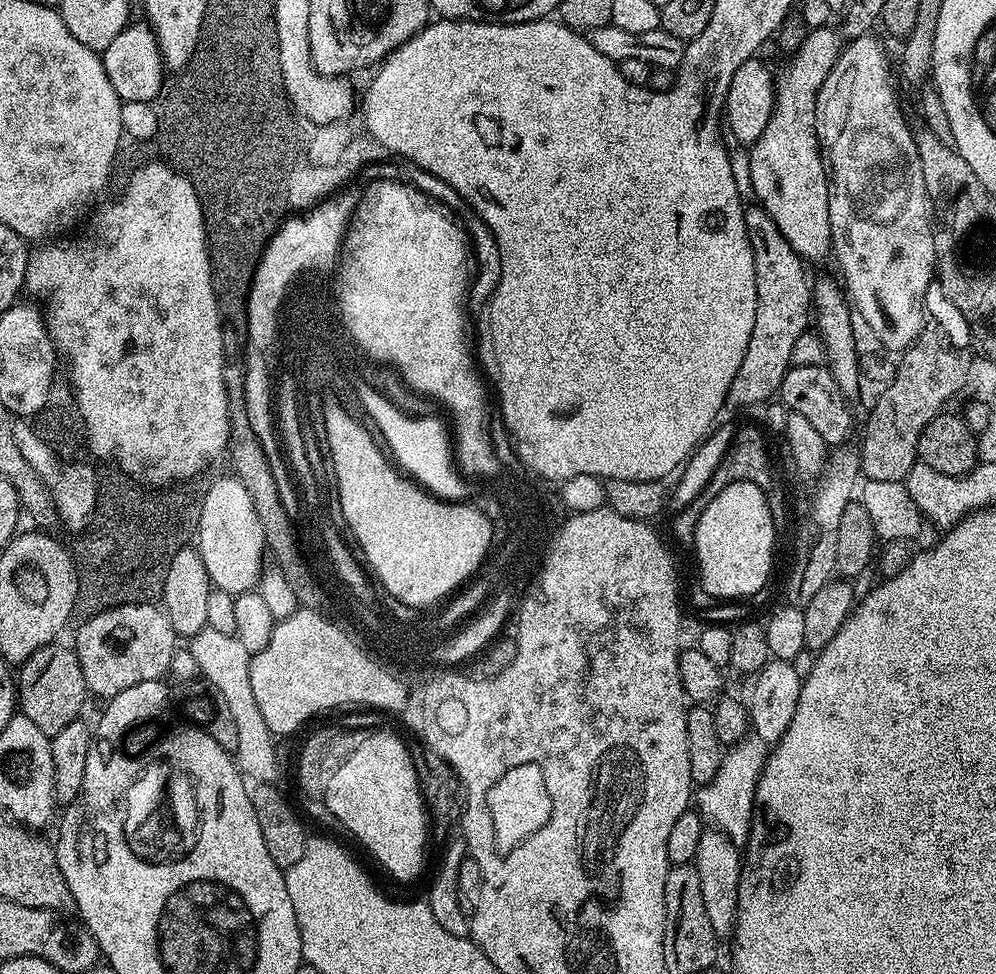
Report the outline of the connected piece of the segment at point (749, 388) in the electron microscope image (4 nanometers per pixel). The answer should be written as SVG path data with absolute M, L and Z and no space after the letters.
M748 206L744 209L744 221L750 246L754 250L758 310L754 314L754 334L750 334L750 346L746 346L746 354L742 354L742 366L738 366L738 374L734 374L734 382L730 382L728 391L727 403L737 404L740 408L747 404L763 405L779 393L782 378L793 363L792 351L800 335L810 328L810 313L813 311L813 285L810 280L808 284L805 261L782 236L782 230L774 226L774 218L770 218L764 208Z

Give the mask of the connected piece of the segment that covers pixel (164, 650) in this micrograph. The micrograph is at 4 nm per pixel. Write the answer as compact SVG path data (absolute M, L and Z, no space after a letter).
M152 602L120 604L117 608L105 608L102 612L89 615L87 619L76 632L74 651L82 666L82 678L86 678L86 686L93 697L111 698L122 694L122 690L130 690L130 686L138 686L138 682L164 680L169 675L171 659L178 649L178 637L163 607Z

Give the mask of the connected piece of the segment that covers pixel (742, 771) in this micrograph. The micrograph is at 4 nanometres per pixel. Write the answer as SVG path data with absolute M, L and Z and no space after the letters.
M747 733L743 739L731 745L719 764L718 774L710 783L699 785L694 792L694 804L704 818L719 831L727 834L737 844L745 843L752 826L753 810L755 808L757 783L761 771L768 760L770 751L766 743L756 733Z

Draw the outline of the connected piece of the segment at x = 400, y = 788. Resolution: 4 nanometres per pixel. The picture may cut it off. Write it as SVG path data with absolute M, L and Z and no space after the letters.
M376 732L357 743L341 760L338 771L326 786L322 804L332 811L332 816L393 876L396 880L416 880L424 868L424 851L430 841L430 817L420 793L418 774L414 774L414 762L409 745L404 745L388 732Z

